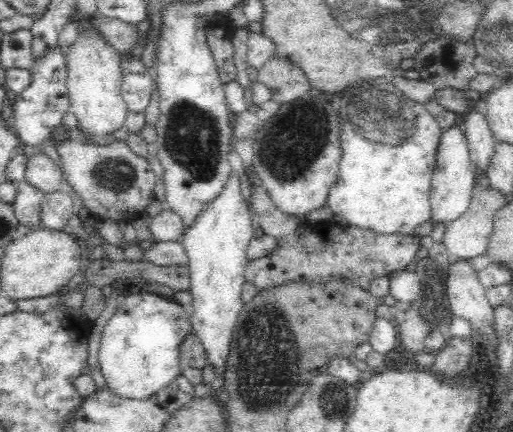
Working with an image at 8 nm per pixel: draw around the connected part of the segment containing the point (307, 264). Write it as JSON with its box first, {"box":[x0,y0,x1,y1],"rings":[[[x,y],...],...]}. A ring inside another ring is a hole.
{"box":[244,169,422,291],"rings":[[[252,169],[245,170],[244,173],[249,181],[255,224],[264,234],[276,239],[276,249],[269,256],[247,261],[246,281],[251,281],[258,291],[288,282],[330,281],[332,277],[347,277],[354,285],[368,290],[372,279],[405,270],[406,265],[422,254],[416,253],[422,246],[415,235],[379,234],[350,225],[342,229],[337,224],[332,225],[329,234],[318,232],[312,224],[304,228],[300,226],[301,218],[286,215],[274,207],[274,202],[264,191],[261,179]],[[298,229],[303,229],[303,232],[298,232]]]}

